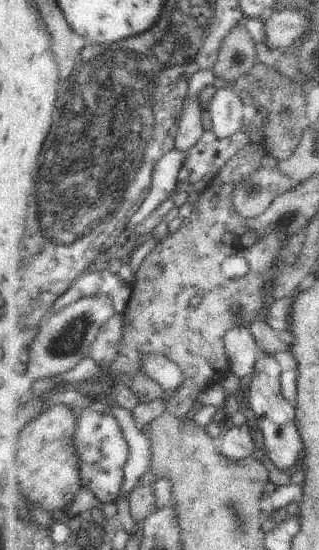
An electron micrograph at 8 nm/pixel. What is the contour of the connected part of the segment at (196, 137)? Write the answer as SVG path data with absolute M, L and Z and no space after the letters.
M199 97L187 98L180 133L176 140L177 149L190 151L205 136L206 130L203 126L205 110Z

